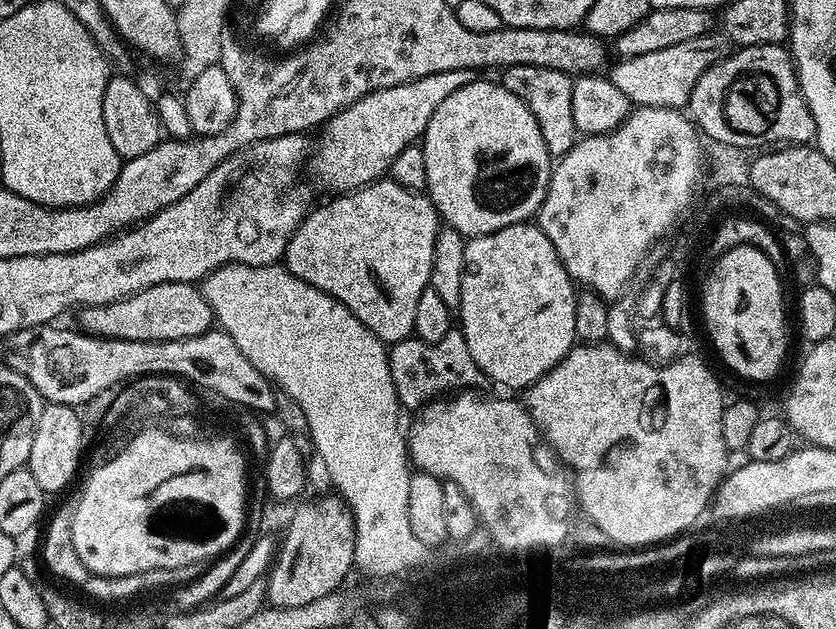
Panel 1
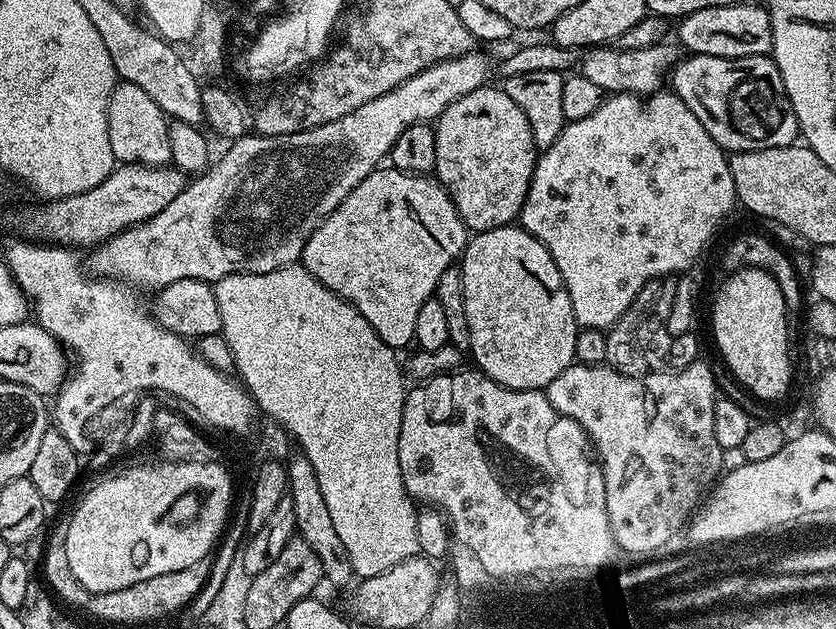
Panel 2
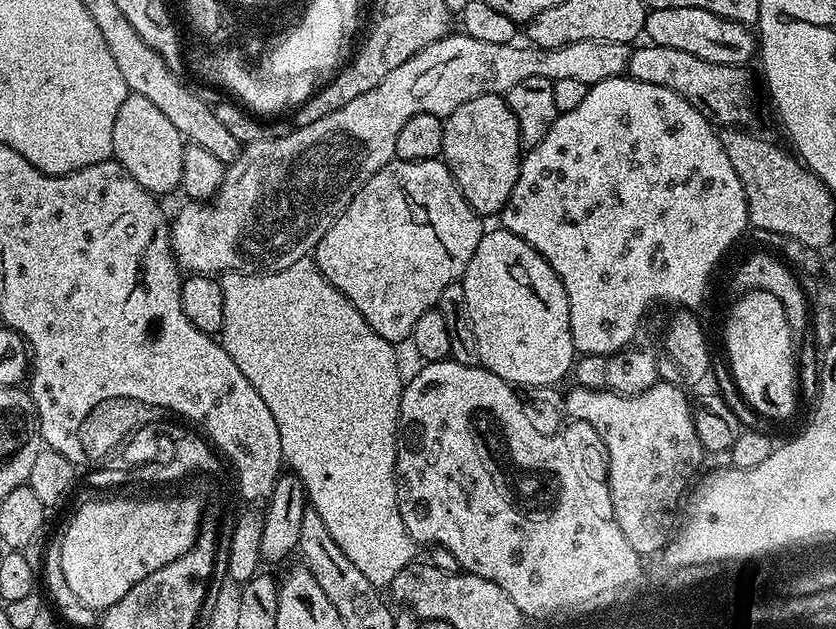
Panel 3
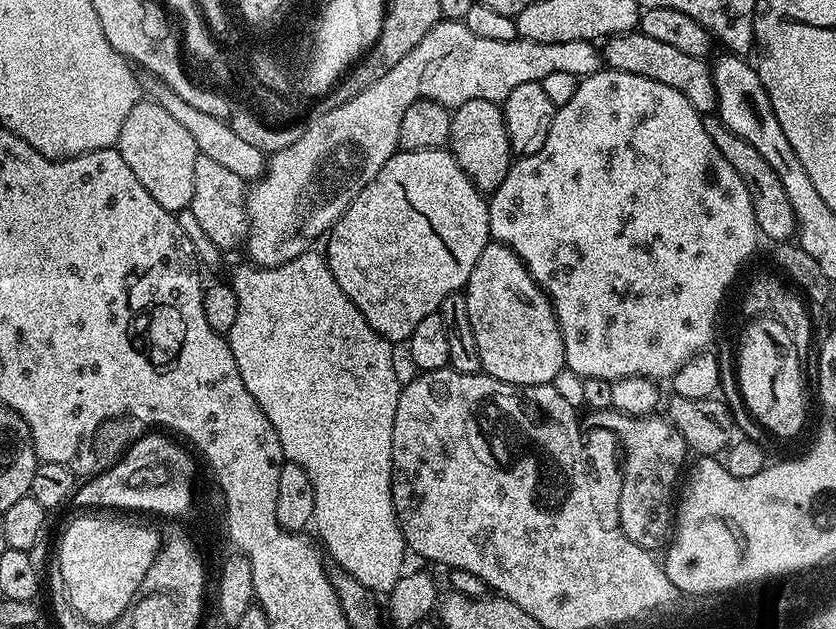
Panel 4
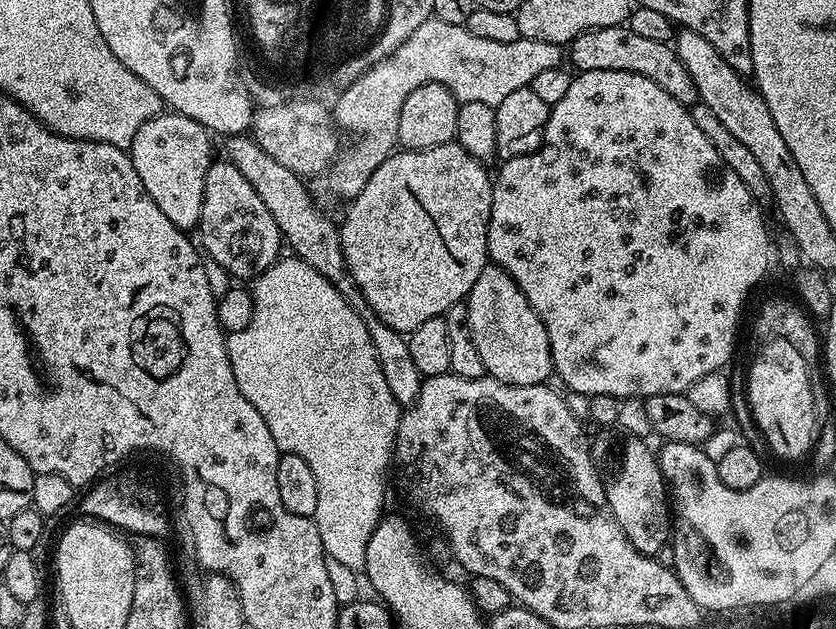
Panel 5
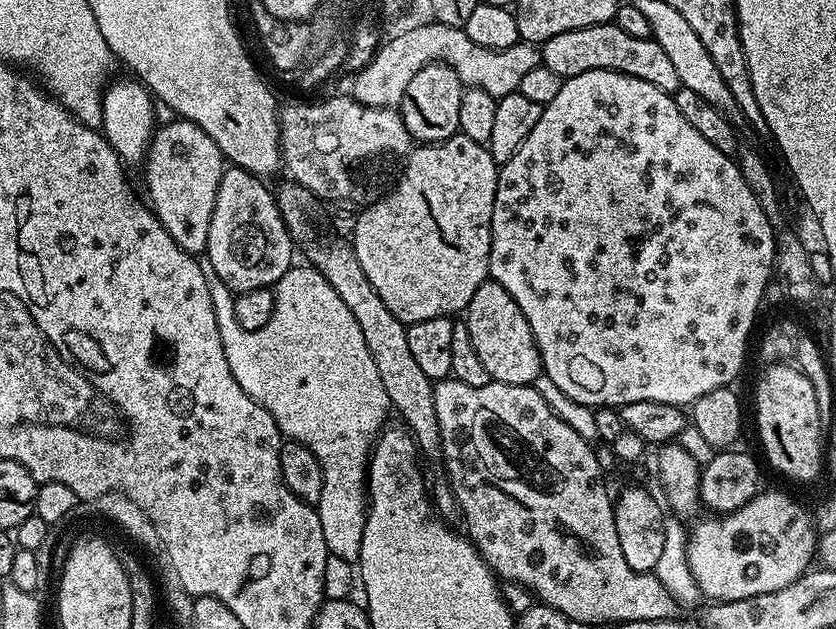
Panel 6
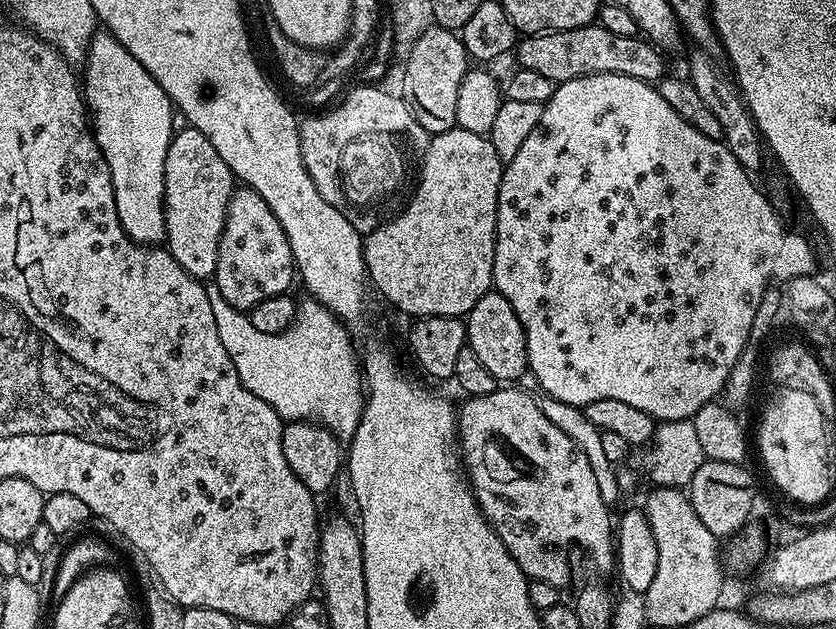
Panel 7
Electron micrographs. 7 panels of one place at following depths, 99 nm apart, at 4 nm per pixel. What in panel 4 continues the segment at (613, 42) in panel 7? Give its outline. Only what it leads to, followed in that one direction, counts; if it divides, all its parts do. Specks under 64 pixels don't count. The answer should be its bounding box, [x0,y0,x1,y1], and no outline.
[602,30,716,114]

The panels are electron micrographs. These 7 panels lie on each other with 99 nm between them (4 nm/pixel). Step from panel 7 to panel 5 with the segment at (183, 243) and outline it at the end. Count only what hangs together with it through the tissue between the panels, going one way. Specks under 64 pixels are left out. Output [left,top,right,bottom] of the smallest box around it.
[130,110,213,230]

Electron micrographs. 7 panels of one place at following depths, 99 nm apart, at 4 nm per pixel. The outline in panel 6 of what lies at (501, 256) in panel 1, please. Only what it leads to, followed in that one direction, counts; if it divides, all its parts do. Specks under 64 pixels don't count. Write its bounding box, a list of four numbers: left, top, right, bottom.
[466,278,542,385]

